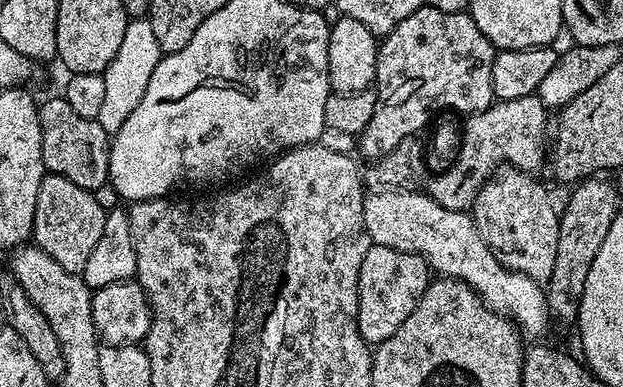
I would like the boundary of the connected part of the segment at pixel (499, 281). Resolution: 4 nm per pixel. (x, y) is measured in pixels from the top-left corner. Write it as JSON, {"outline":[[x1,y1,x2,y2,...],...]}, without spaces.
{"outline":[[418,189,371,190,366,195,364,229,368,233,371,244,384,245,388,249,404,251,408,255,422,255,430,264,431,272,447,279,464,281,479,295,482,302,491,311,506,316,519,331,527,336,544,334,552,326,552,320,546,304,543,284,536,283,530,277,524,277,522,273,516,273,512,269,500,265,500,261,496,261,492,249,488,249,488,245,484,245,484,237,480,237,473,218,467,212,444,209,444,205,437,203,429,193,422,192,421,195,419,191]]}

